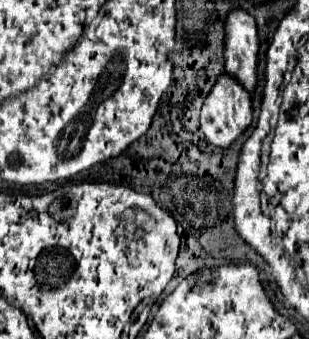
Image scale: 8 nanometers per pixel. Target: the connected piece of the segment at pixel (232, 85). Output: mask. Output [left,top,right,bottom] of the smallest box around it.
[201,74,253,148]

